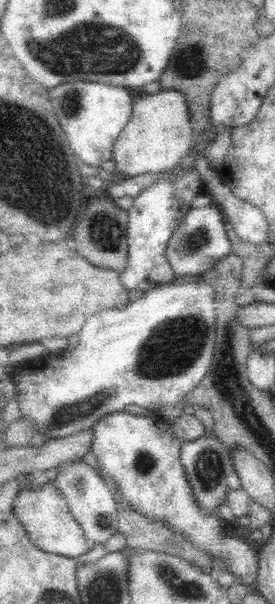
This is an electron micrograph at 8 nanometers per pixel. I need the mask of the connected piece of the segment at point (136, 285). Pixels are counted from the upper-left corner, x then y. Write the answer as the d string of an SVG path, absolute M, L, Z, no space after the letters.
M179 158L169 169L159 171L157 179L134 195L128 209L128 260L121 271L121 280L129 289L149 291L166 285L173 279L163 260L165 245L177 223L189 211L195 197L204 192L205 180L194 162Z

